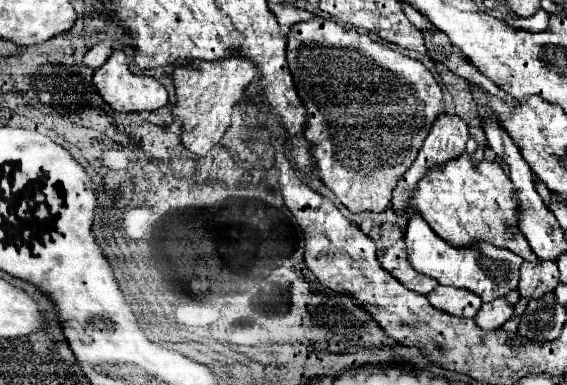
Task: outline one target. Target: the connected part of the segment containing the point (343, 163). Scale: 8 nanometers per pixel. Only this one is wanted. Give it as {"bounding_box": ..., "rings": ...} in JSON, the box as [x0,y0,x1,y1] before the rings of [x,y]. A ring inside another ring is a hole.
{"bounding_box":[287,17,445,213],"rings":[[[323,17],[295,23],[289,29],[287,63],[297,93],[309,113],[305,137],[315,145],[313,157],[319,179],[353,213],[381,213],[389,209],[397,181],[413,165],[431,125],[445,113],[443,93],[431,71],[421,61],[401,55],[387,43],[373,41],[357,29]]]}

